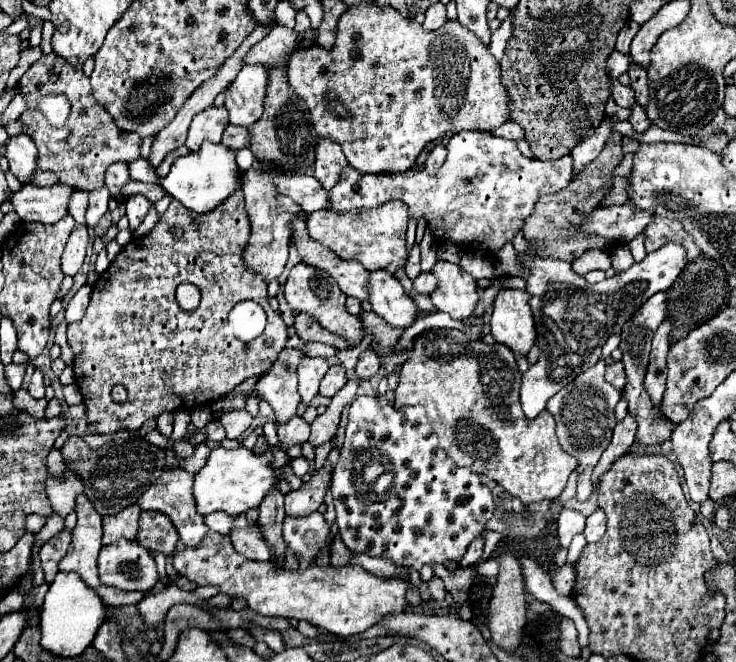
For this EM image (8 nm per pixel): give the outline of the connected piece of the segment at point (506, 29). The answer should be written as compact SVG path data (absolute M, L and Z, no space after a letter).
M510 9L510 15L502 21L502 25L496 31L492 31L492 41L490 41L488 49L496 57L496 61L500 61L502 55L504 55L506 43L508 43L510 35L512 35L512 21L514 21L514 9Z

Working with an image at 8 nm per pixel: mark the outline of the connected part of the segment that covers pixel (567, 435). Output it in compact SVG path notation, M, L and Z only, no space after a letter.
M600 359L594 367L586 369L570 385L566 385L562 391L558 391L558 395L554 395L550 399L550 403L546 405L546 409L556 419L556 435L558 435L562 449L578 459L578 465L580 465L578 491L576 491L578 501L586 501L594 491L594 485L590 481L592 469L596 467L602 451L610 443L610 435L612 435L612 429L616 425L614 407L622 395L618 389L614 389L604 379L604 369L606 369L606 363L604 363L604 359Z

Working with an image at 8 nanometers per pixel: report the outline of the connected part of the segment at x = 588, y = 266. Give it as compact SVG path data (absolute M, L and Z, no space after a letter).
M592 249L592 251L586 251L580 259L576 259L572 263L572 269L578 273L578 275L586 275L588 271L594 271L594 269L610 269L612 267L612 259L610 259L610 251L602 251L602 249Z

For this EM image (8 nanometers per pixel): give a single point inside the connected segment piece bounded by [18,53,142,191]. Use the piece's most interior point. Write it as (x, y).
(79, 153)

